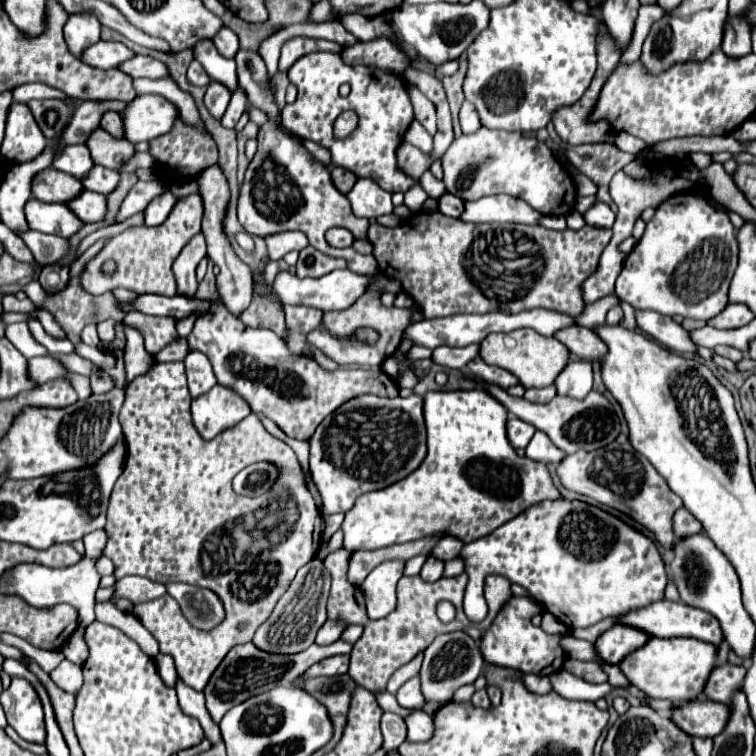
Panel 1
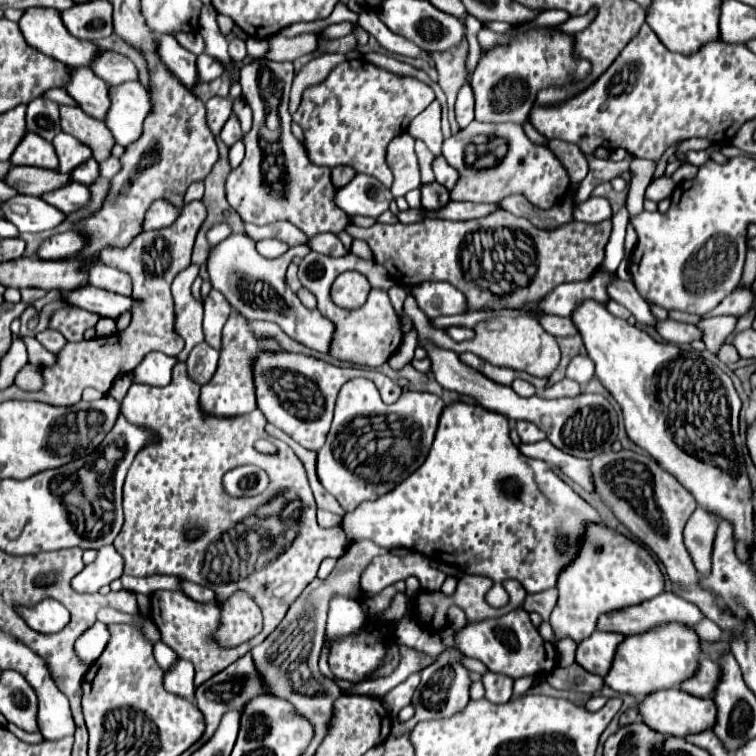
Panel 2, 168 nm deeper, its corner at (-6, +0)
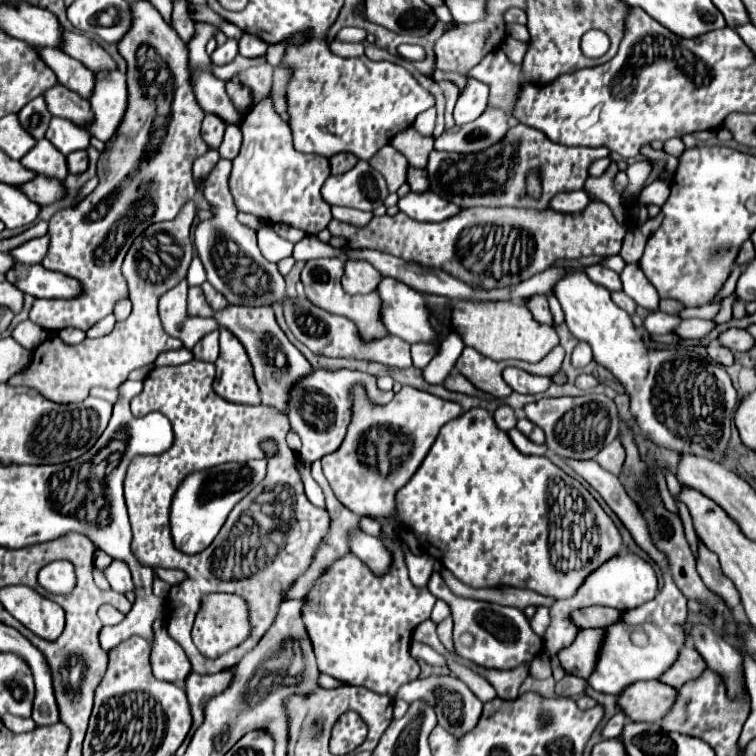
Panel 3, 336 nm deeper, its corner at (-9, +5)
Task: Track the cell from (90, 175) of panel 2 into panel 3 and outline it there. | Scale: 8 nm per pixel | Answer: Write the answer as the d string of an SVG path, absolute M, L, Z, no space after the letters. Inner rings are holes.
M74 151L72 155L66 157L66 161L68 161L70 173L74 173L74 175L84 173L88 169L88 155L86 155L86 151Z

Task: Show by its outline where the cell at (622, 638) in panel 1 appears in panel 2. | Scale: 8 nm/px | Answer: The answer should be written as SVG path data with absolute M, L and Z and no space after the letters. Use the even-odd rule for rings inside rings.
M597 630L597 632L593 632L593 636L589 636L585 642L581 642L577 646L577 658L575 660L585 670L597 672L599 676L607 676L607 672L613 666L615 652L623 640L625 640L625 636L621 636L621 634Z

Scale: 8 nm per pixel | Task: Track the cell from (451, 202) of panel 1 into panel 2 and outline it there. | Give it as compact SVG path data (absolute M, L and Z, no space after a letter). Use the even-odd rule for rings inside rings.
M433 182L433 184L427 184L421 188L421 204L425 210L439 212L449 202L451 202L451 198L449 198L449 190L445 186Z

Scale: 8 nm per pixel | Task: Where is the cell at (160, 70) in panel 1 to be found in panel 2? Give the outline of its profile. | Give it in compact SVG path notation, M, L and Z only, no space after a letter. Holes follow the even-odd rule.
M109 50L99 52L91 70L101 80L105 80L109 86L119 86L123 82L131 82L131 80L139 78L135 64L127 56L117 54L117 52L109 52Z

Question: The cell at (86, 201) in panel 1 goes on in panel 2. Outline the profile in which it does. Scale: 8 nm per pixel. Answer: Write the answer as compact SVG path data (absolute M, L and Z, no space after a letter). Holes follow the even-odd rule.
M67 184L65 188L59 188L57 192L49 192L49 196L43 196L45 202L59 208L65 214L71 214L91 202L91 192L85 184Z

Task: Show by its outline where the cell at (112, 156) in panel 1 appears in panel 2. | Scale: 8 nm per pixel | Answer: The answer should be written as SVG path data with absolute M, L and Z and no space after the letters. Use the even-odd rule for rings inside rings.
M61 106L61 128L63 132L75 136L79 142L87 144L93 150L93 158L97 162L103 162L111 156L111 150L115 146L113 134L101 120L85 116L81 108Z

